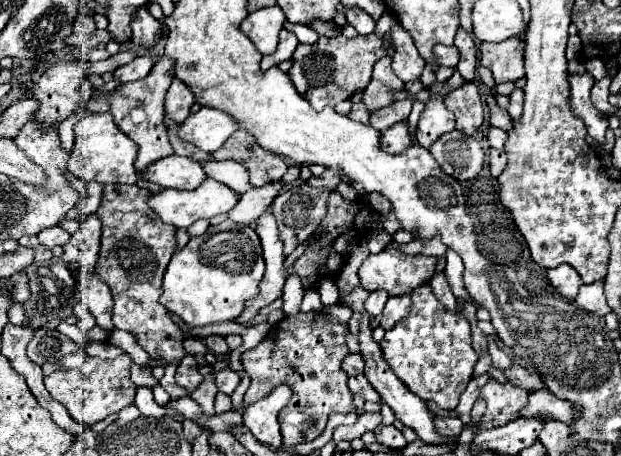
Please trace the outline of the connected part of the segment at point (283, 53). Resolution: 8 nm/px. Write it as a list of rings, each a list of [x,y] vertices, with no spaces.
[[[282,30],[276,52],[262,58],[262,64],[260,64],[262,70],[266,72],[270,66],[276,66],[276,64],[280,64],[280,62],[284,62],[284,60],[290,60],[292,54],[294,54],[294,50],[296,50],[296,46],[298,46],[298,38],[296,38],[292,32]]]

